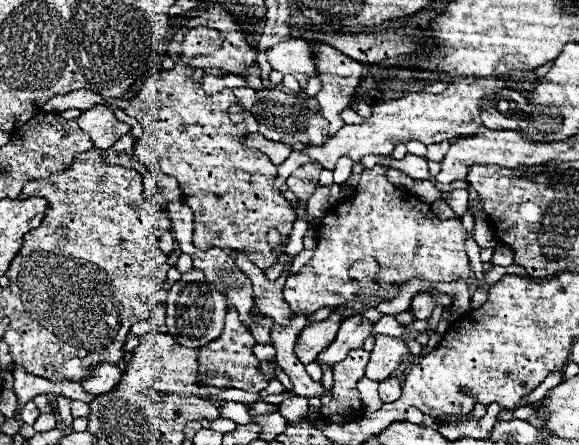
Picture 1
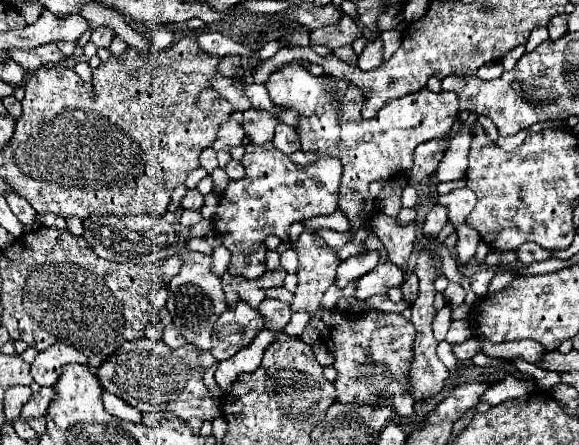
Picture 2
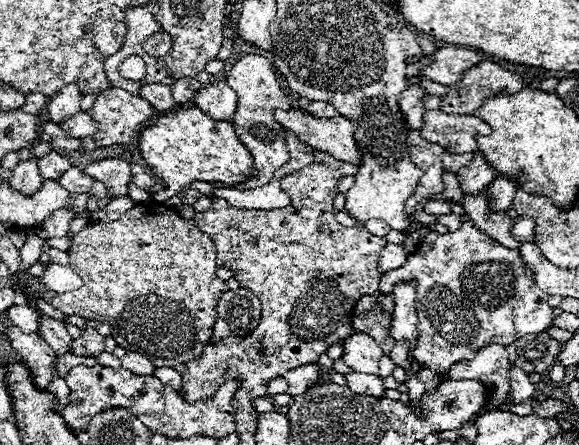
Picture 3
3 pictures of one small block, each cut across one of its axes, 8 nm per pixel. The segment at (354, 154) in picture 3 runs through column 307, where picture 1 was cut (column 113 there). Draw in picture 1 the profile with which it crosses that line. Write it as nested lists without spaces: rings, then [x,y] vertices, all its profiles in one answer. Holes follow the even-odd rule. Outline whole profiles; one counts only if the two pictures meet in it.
[[[96,104],[88,110],[82,112],[82,116],[78,118],[78,124],[82,128],[82,132],[86,132],[92,140],[92,144],[100,150],[106,150],[114,144],[114,140],[120,140],[124,134],[130,132],[130,126],[120,122],[114,112],[104,106],[104,104]]]

